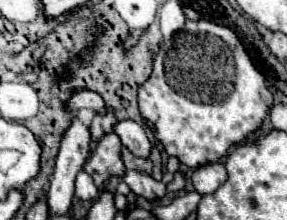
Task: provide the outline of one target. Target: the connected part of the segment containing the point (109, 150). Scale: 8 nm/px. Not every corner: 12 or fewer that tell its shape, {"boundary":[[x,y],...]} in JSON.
{"boundary":[[102,134],[84,170],[98,188],[124,174],[120,138]]}

